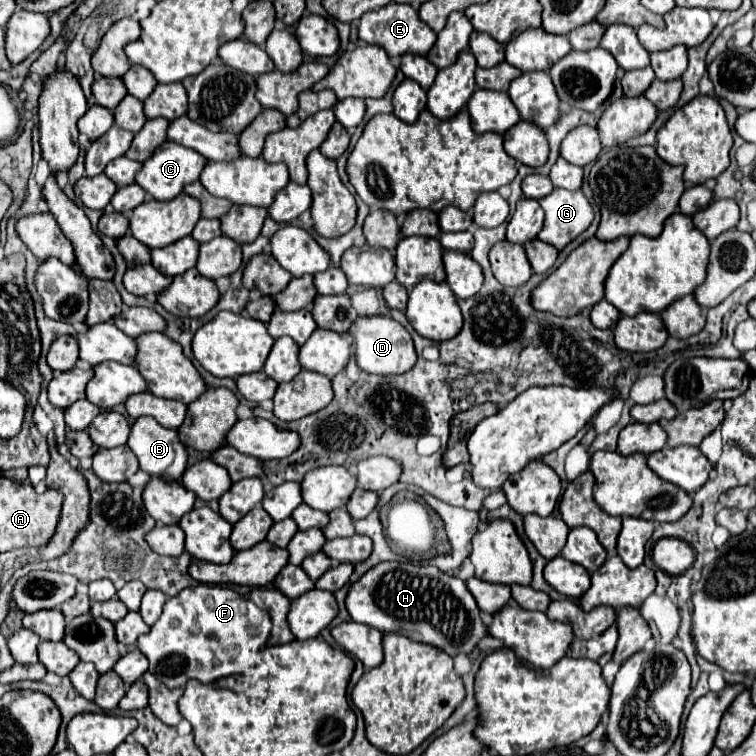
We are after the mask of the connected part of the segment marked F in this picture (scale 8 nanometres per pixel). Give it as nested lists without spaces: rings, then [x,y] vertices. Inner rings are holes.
[[[198,584],[182,590],[164,604],[164,612],[148,634],[138,638],[138,650],[148,658],[148,672],[154,674],[168,688],[184,688],[190,680],[210,684],[218,678],[240,674],[244,668],[256,666],[258,654],[266,648],[270,638],[270,616],[260,610],[250,598],[242,598],[238,592],[226,586]]]

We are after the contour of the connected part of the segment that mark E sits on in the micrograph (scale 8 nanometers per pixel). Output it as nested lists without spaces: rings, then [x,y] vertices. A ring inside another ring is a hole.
[[[390,2],[388,6],[366,12],[360,18],[358,36],[360,36],[360,40],[364,40],[368,44],[382,46],[390,56],[402,56],[408,52],[424,56],[436,42],[436,34],[428,28],[428,24],[424,24],[420,20],[418,10],[414,10],[410,4],[398,4],[398,2]]]

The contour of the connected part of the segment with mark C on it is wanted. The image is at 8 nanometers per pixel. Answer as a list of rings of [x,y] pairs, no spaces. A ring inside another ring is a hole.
[[[164,142],[152,158],[148,158],[142,166],[142,170],[136,174],[136,184],[140,184],[148,196],[152,196],[154,200],[166,202],[166,200],[174,200],[186,184],[194,182],[200,178],[200,172],[204,170],[206,160],[202,158],[202,154],[194,154],[194,150],[186,150],[184,146],[178,146],[176,142]]]

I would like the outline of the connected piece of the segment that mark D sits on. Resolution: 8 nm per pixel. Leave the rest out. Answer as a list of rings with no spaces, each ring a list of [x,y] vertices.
[[[372,316],[372,318],[358,318],[352,328],[350,336],[356,342],[356,362],[362,370],[370,374],[380,376],[392,376],[392,374],[404,374],[408,372],[416,362],[416,350],[410,334],[406,328],[386,316]]]

